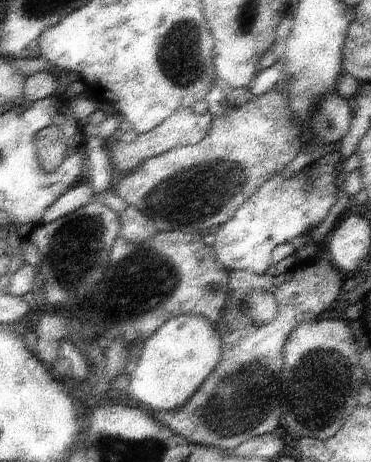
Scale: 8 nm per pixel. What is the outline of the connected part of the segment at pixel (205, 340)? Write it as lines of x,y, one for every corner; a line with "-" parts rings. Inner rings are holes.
178,314
154,330
150,338
142,342
142,354
138,356
136,368
130,374
128,392
148,412
176,410
192,398
206,376
214,370
222,356
222,344
216,328
200,314

